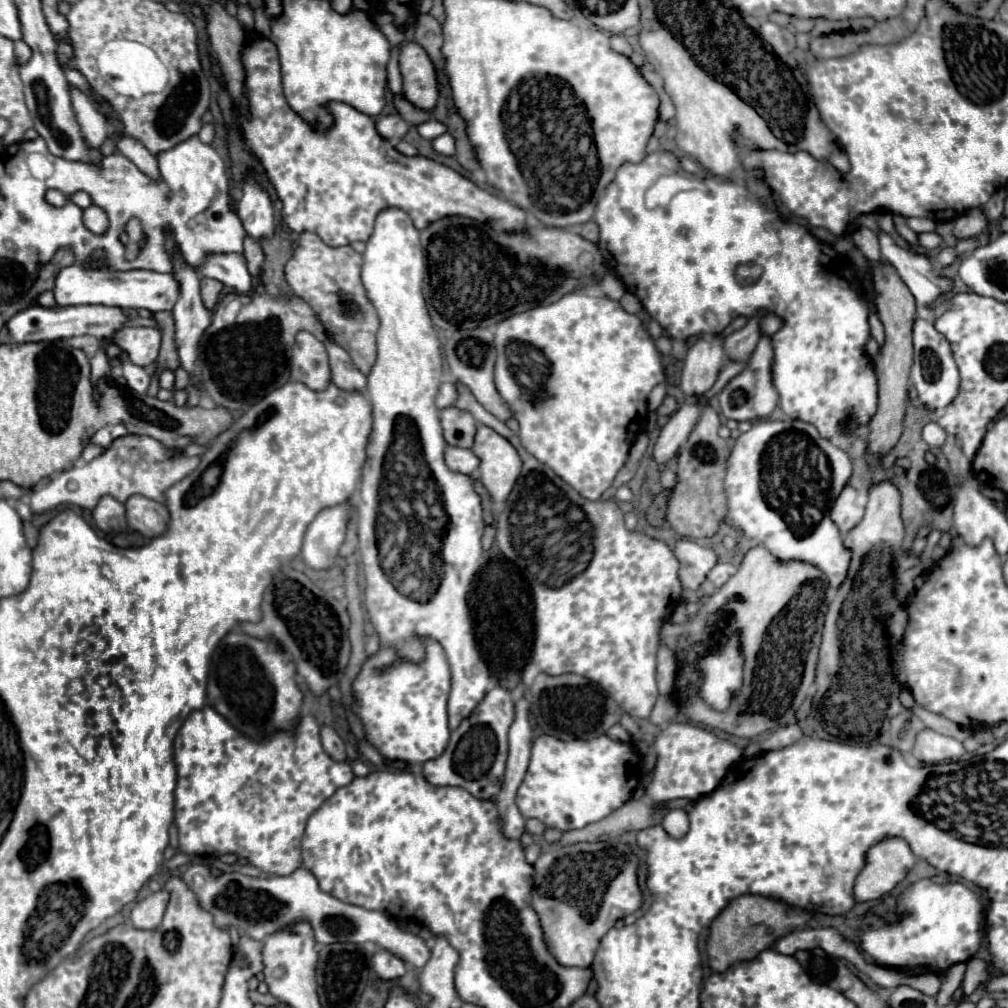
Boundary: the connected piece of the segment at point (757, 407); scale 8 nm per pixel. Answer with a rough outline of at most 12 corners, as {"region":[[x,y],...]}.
{"region":[[761,338],[747,366],[719,392],[725,418],[771,416],[771,340]]}

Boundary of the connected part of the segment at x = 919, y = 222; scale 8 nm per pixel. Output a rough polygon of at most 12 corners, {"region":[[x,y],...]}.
{"region":[[909,218],[909,228],[917,234],[933,232],[935,222],[929,218]]}

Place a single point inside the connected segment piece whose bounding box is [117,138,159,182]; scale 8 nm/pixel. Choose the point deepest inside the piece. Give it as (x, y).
(135, 151)

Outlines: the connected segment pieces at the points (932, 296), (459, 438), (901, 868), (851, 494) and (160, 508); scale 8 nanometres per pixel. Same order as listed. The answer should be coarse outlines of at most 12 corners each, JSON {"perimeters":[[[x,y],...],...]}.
{"perimeters":[[[879,234],[883,260],[897,268],[917,304],[931,306],[953,288],[929,256]],[[441,412],[447,444],[473,446],[477,422],[469,412]],[[883,838],[865,854],[855,900],[891,892],[915,864],[903,838]],[[845,486],[831,520],[847,534],[863,518],[857,490]],[[135,494],[125,502],[129,528],[147,538],[165,532],[163,504]]]}

